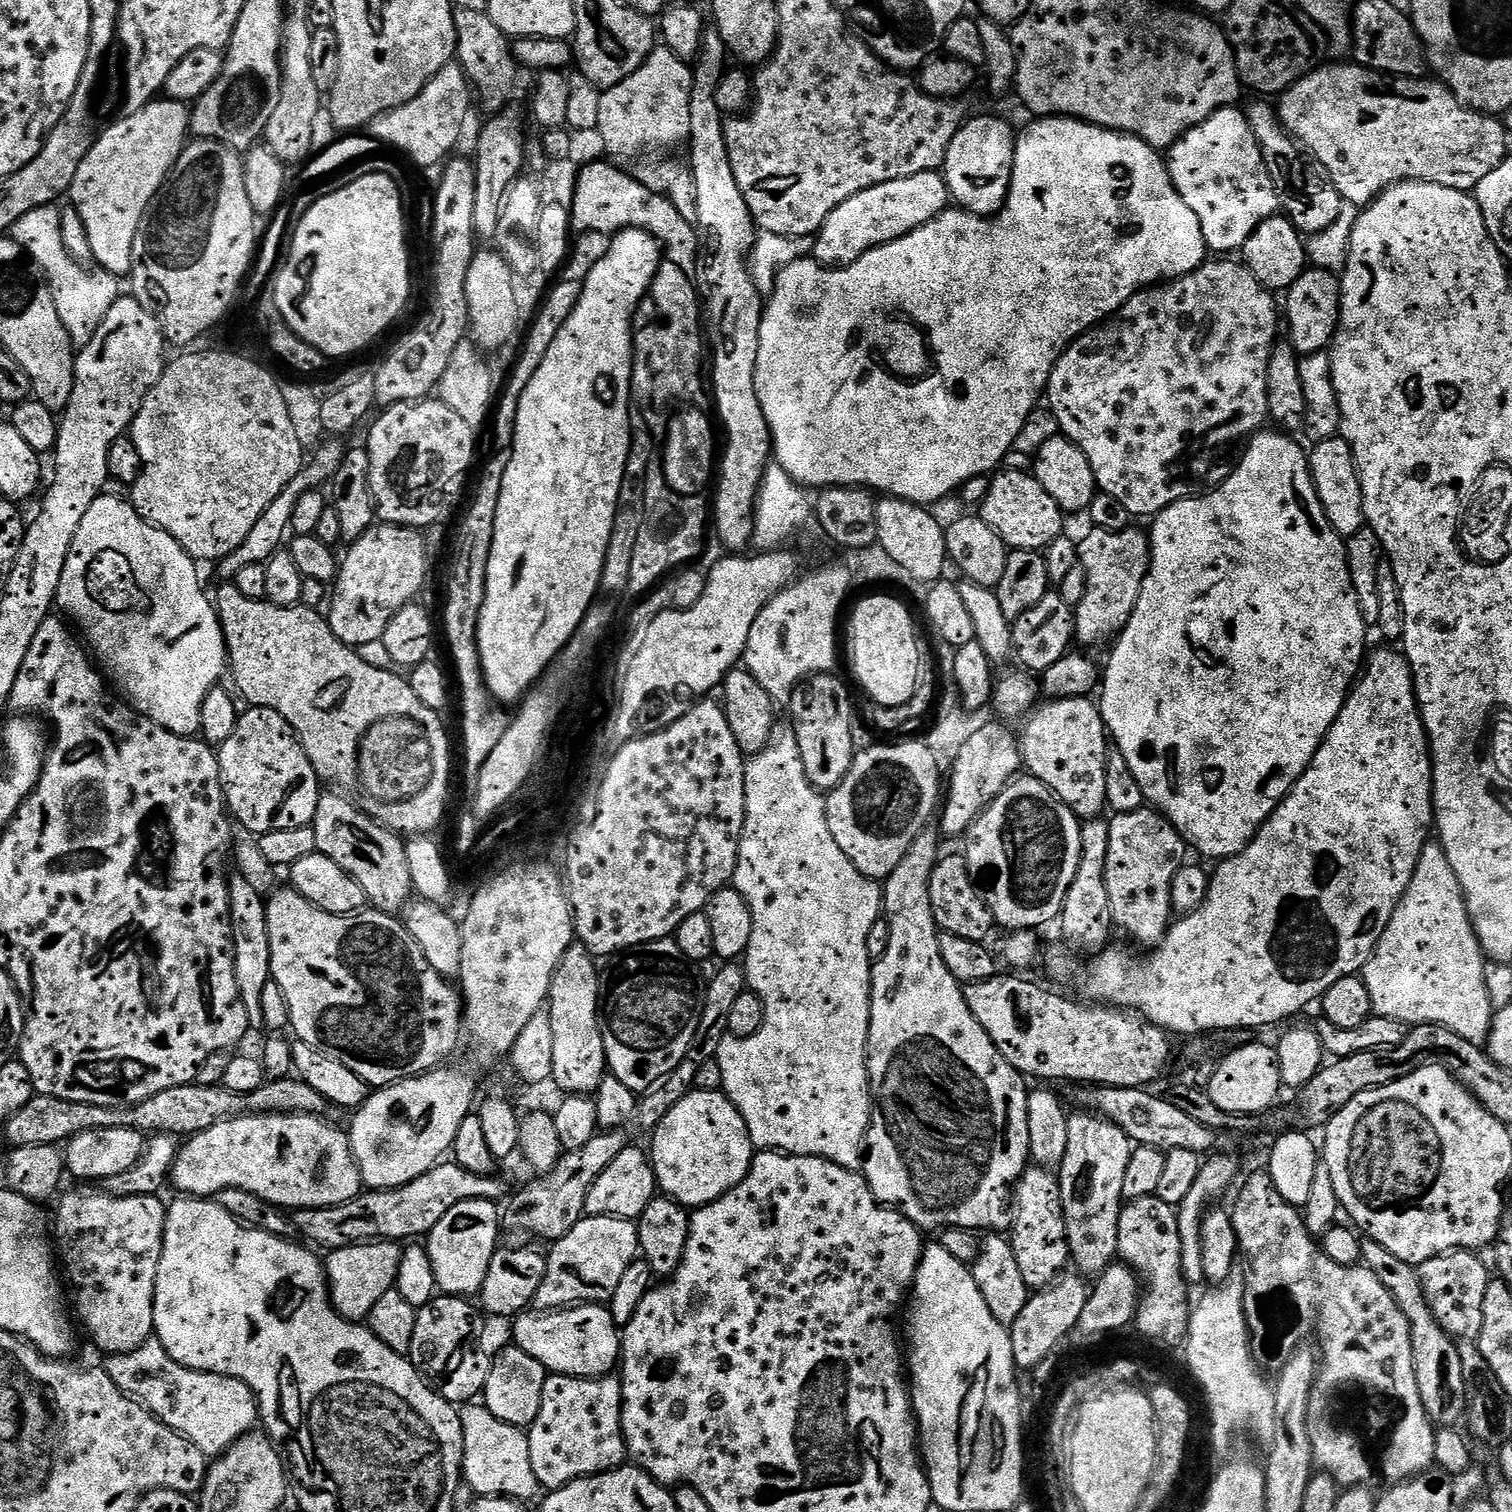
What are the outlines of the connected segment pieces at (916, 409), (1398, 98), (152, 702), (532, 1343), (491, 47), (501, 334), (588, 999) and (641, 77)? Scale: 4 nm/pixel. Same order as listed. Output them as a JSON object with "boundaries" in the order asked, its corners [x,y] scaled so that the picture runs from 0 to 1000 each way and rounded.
{"boundaries":[[[[692,77],[683,79],[682,81],[683,82],[677,88],[675,87],[672,91],[672,104],[671,104],[669,122],[667,126],[667,133],[658,143],[647,143],[644,140],[638,140],[634,136],[630,136],[622,140],[615,147],[612,147],[612,149],[607,149],[607,152],[604,152],[591,160],[575,165],[572,169],[567,171],[567,173],[565,173],[560,177],[546,177],[539,171],[532,171],[522,173],[513,181],[513,188],[507,196],[507,203],[503,210],[500,257],[501,258],[501,266],[504,266],[504,274],[507,274],[507,279],[511,285],[511,298],[513,306],[520,312],[522,317],[526,317],[527,321],[534,324],[536,323],[544,324],[551,321],[571,323],[579,327],[593,328],[595,331],[601,331],[603,333],[614,335],[620,332],[620,330],[630,327],[633,324],[636,323],[640,317],[653,315],[654,313],[658,313],[663,308],[661,306],[663,306],[664,301],[671,297],[673,284],[676,284],[679,276],[681,276],[681,274],[688,267],[693,255],[693,251],[697,242],[700,239],[701,235],[714,222],[716,222],[720,218],[729,214],[751,193],[755,193],[757,191],[761,190],[768,187],[778,185],[780,183],[787,181],[795,177],[800,171],[799,161],[795,157],[795,149],[792,147],[792,142],[790,142],[790,139],[787,139],[787,136],[784,136],[784,134],[782,134],[782,128],[779,128],[779,126],[772,114],[771,104],[765,99],[761,98],[759,94],[745,87],[735,87],[733,85],[727,85],[726,82],[720,82],[718,79],[710,79],[708,77]]],[[[896,41],[871,44],[849,59],[845,66],[847,81],[880,112],[882,123],[892,135],[904,136],[920,122],[928,119],[948,120],[974,127],[998,103],[998,85],[989,76],[971,71],[952,52],[944,52],[916,50]]],[[[67,327],[61,333],[60,337],[57,337],[57,343],[54,343],[54,345],[52,348],[52,353],[49,353],[49,358],[46,361],[46,366],[44,369],[44,374],[41,377],[41,385],[38,385],[37,399],[38,402],[40,402],[40,403],[43,405],[42,407],[44,408],[51,416],[53,415],[54,417],[56,417],[56,421],[55,421],[55,423],[57,424],[60,433],[63,435],[65,439],[65,436],[66,436],[67,440],[65,439],[65,441],[67,442],[68,446],[73,450],[76,457],[79,458],[84,465],[87,466],[91,471],[93,471],[97,475],[104,478],[104,480],[107,480],[110,483],[112,483],[118,487],[124,487],[125,488],[129,487],[130,485],[132,484],[132,470],[134,470],[134,464],[136,462],[136,459],[139,459],[139,456],[144,454],[144,453],[147,450],[146,450],[147,447],[149,449],[149,442],[151,441],[151,429],[148,426],[148,418],[146,416],[146,409],[144,403],[142,401],[139,394],[139,397],[138,397],[137,393],[132,390],[132,378],[130,376],[132,375],[130,371],[125,368],[124,364],[123,364],[117,357],[112,356],[112,353],[110,353],[102,347],[97,347],[97,345],[87,337],[87,333],[85,333],[84,330],[79,331],[77,328],[71,327],[72,327]]],[[[382,862],[366,868],[347,867],[341,871],[339,881],[341,883],[341,891],[344,892],[351,898],[358,901],[363,908],[368,910],[401,910],[405,905],[411,899],[411,881],[406,874],[404,867],[396,862]]],[[[302,5],[301,22],[302,22],[302,36],[310,55],[313,59],[317,60],[320,69],[325,73],[331,73],[334,71],[333,65],[341,58],[341,46],[343,42],[337,32],[336,25],[326,13],[323,12],[322,7],[308,7]]],[[[315,166],[308,181],[308,200],[311,220],[314,227],[320,231],[332,229],[341,221],[341,209],[343,209],[338,188],[339,177],[333,173],[333,169],[327,166],[325,167]]],[[[386,626],[376,628],[365,646],[361,667],[366,679],[365,712],[373,724],[392,724],[398,716],[402,706],[397,683],[397,641]]],[[[435,30],[431,35],[409,57],[401,59],[398,63],[398,70],[396,72],[396,83],[400,91],[400,99],[405,103],[423,103],[425,101],[439,101],[446,95],[452,95],[456,89],[456,60],[458,46],[453,40],[448,39],[440,30]]]]}

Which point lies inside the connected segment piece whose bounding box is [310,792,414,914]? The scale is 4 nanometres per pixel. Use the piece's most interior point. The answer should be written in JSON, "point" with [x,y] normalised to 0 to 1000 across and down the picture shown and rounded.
{"point":[249,567]}

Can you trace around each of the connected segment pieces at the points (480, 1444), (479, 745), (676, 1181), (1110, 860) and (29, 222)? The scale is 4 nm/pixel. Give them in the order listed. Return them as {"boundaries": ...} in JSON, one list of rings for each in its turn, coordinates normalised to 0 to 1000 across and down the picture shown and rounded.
{"boundaries":[[[[317,927],[308,928],[304,935],[307,949],[306,981],[310,981],[315,990],[337,989],[339,992],[349,993],[356,987],[353,970],[351,970],[349,946],[327,938],[327,935],[324,935],[324,933]]],[[[312,413],[312,418],[310,418],[310,429],[302,429],[302,426],[297,428],[297,432],[302,439],[302,444],[304,451],[306,459],[306,481],[307,483],[307,513],[310,519],[314,519],[317,514],[319,507],[324,497],[329,493],[333,485],[339,478],[338,474],[333,468],[331,468],[325,460],[320,452],[320,447],[317,439],[317,431],[315,430],[315,414]]],[[[478,722],[456,722],[435,742],[431,751],[430,767],[436,788],[456,800],[467,798],[485,787],[497,772],[496,747],[493,747],[491,737]]],[[[757,533],[747,538],[737,538],[733,546],[734,563],[731,564],[731,591],[734,591],[735,610],[757,628],[769,624],[776,608],[774,583],[784,571],[784,559],[780,550],[771,540]]],[[[34,135],[20,139],[20,142],[15,142],[15,144],[9,147],[7,156],[18,165],[23,175],[28,179],[34,192],[36,202],[38,202],[38,210],[41,210],[41,216],[44,216],[44,221],[46,221],[48,231],[58,229],[60,224],[62,224],[67,210],[73,208],[73,204],[81,195],[80,183],[68,179],[58,180],[56,178],[58,177],[48,170],[41,160],[40,138]]]]}

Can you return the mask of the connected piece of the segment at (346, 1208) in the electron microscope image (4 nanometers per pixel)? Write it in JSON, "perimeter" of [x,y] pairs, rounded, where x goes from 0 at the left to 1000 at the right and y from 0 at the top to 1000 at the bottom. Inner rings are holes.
{"perimeter":[[[292,769],[282,776],[274,779],[274,782],[269,782],[269,784],[241,787],[231,795],[218,799],[199,799],[195,802],[194,812],[202,817],[200,819],[204,823],[214,827],[242,823],[247,820],[272,821],[282,818],[298,799],[304,795],[310,793],[332,794],[333,790],[337,790],[336,783],[329,778],[328,776],[313,776],[301,769]]]}

